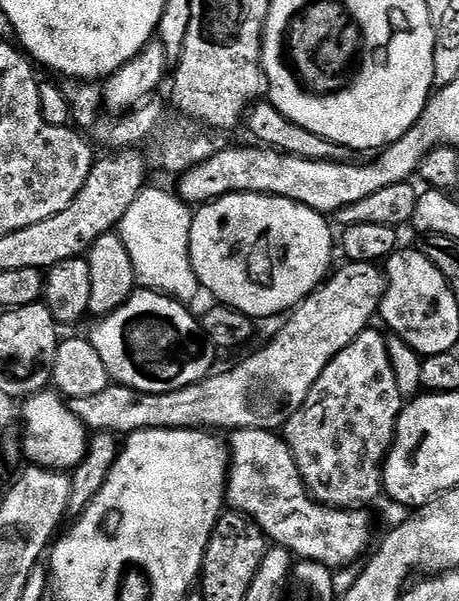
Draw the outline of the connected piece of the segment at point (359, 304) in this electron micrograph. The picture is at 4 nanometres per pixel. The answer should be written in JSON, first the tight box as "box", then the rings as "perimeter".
{"box":[69,262,387,434],"perimeter":[[[350,262],[344,265],[339,273],[336,271],[310,296],[305,297],[296,308],[291,309],[284,319],[288,320],[284,322],[283,329],[264,348],[257,349],[236,368],[231,368],[220,376],[212,374],[197,384],[165,394],[149,394],[112,382],[105,390],[101,390],[101,394],[93,394],[89,398],[77,398],[70,401],[69,407],[92,433],[130,434],[150,428],[202,428],[204,430],[252,428],[266,432],[282,429],[287,419],[305,402],[309,390],[317,382],[317,378],[321,378],[325,366],[329,366],[331,359],[341,354],[341,350],[345,350],[345,346],[349,346],[353,338],[368,331],[370,324],[367,323],[373,318],[376,319],[379,301],[383,299],[383,292],[387,288],[387,281],[380,265]]]}

